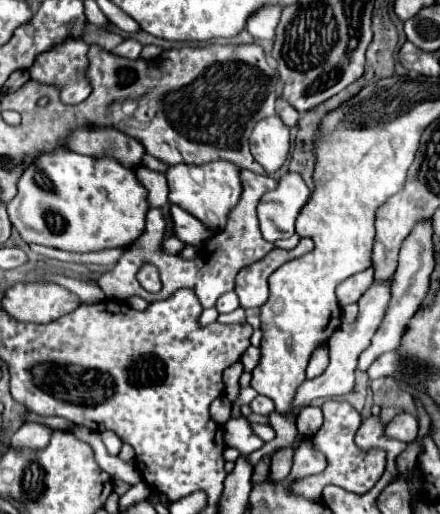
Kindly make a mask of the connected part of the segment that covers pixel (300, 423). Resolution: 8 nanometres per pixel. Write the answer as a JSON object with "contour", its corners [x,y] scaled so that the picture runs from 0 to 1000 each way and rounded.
{"contour":[[[693,792],[680,807],[675,807],[675,835],[684,846],[711,846],[734,823],[734,804],[725,792]]]}

